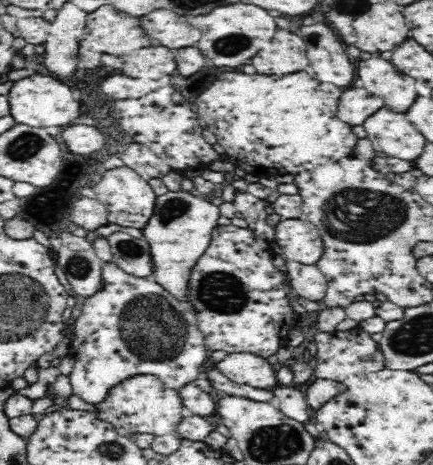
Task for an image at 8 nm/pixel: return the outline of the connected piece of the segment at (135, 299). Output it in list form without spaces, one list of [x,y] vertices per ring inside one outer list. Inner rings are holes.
[[[114,262],[104,264],[102,279],[99,291],[93,296],[85,297],[68,347],[68,356],[73,360],[73,369],[68,377],[74,395],[89,404],[99,404],[107,398],[112,385],[141,373],[155,375],[175,390],[199,378],[201,367],[210,362],[210,350],[206,347],[205,338],[198,327],[198,319],[189,303],[178,301],[158,283],[129,275]]]

